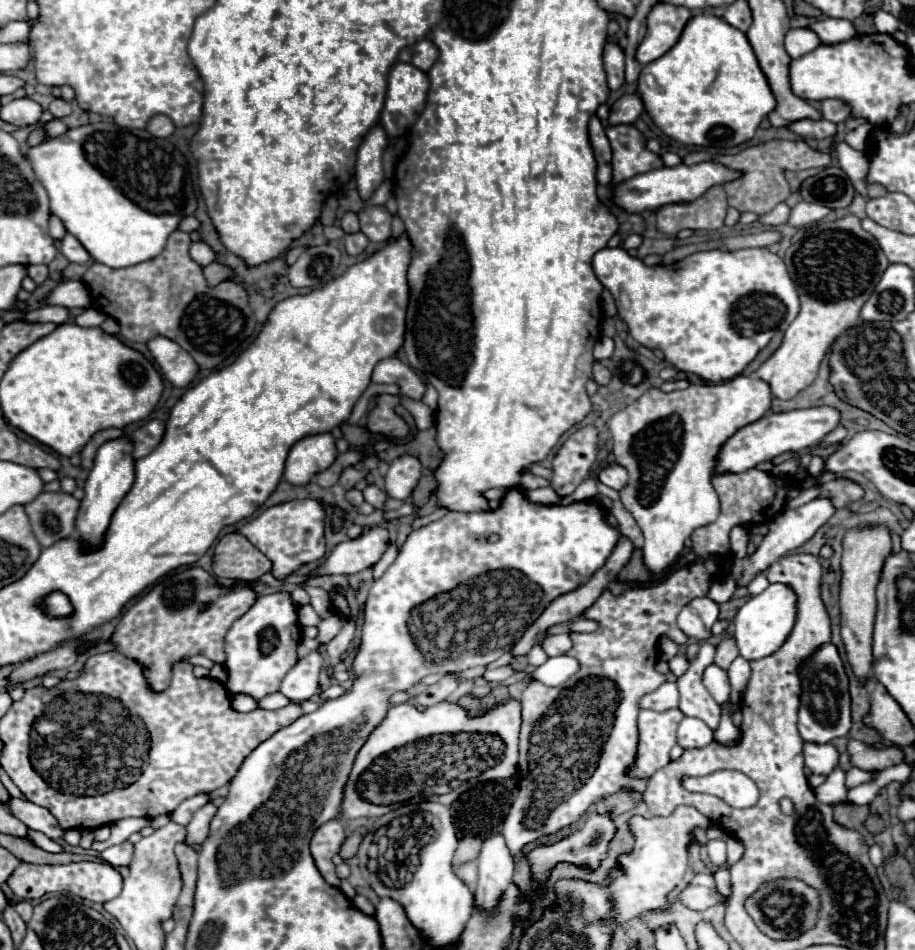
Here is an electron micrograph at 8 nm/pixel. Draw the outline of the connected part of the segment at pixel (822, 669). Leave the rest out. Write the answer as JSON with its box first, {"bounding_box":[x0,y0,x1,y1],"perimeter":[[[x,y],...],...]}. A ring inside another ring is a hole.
{"bounding_box":[798,643,850,743],"perimeter":[[[832,643],[822,645],[802,665],[802,705],[798,717],[798,731],[808,743],[830,743],[836,737],[844,737],[850,731],[850,695],[848,677],[844,673],[838,649]]]}

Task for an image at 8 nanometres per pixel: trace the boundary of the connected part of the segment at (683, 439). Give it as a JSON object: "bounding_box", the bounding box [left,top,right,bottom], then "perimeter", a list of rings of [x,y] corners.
{"bounding_box":[610,375,770,573],"perimeter":[[[738,375],[716,385],[690,383],[688,389],[672,393],[650,389],[610,417],[612,453],[630,475],[620,499],[642,529],[644,565],[650,573],[664,571],[680,555],[694,529],[716,521],[720,513],[712,487],[716,455],[730,435],[758,421],[770,405],[768,383],[752,375]]]}

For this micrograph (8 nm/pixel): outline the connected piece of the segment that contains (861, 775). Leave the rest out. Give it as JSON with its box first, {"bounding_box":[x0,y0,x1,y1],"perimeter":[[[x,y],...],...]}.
{"bounding_box":[846,767,878,789],"perimeter":[[[852,767],[852,769],[846,773],[846,787],[850,789],[850,787],[862,785],[862,783],[868,783],[868,781],[872,781],[876,775],[878,775],[878,771],[864,771],[864,769]]]}

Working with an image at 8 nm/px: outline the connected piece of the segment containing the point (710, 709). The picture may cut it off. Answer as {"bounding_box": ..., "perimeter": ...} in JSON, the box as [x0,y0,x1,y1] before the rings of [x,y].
{"bounding_box":[676,643,720,729],"perimeter":[[[702,643],[698,657],[692,661],[688,671],[676,681],[680,694],[679,709],[684,715],[702,719],[710,729],[716,729],[720,723],[720,705],[708,695],[702,685],[702,671],[714,661],[716,647],[712,643]]]}

